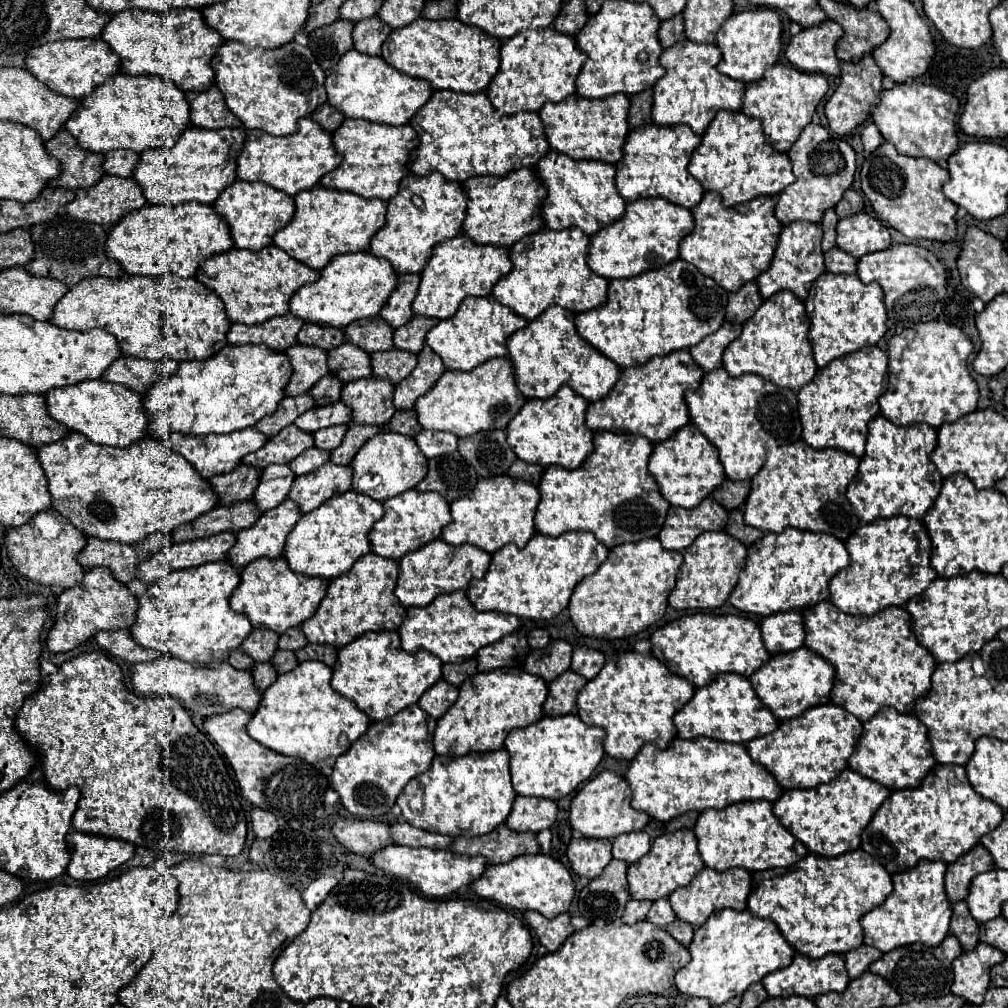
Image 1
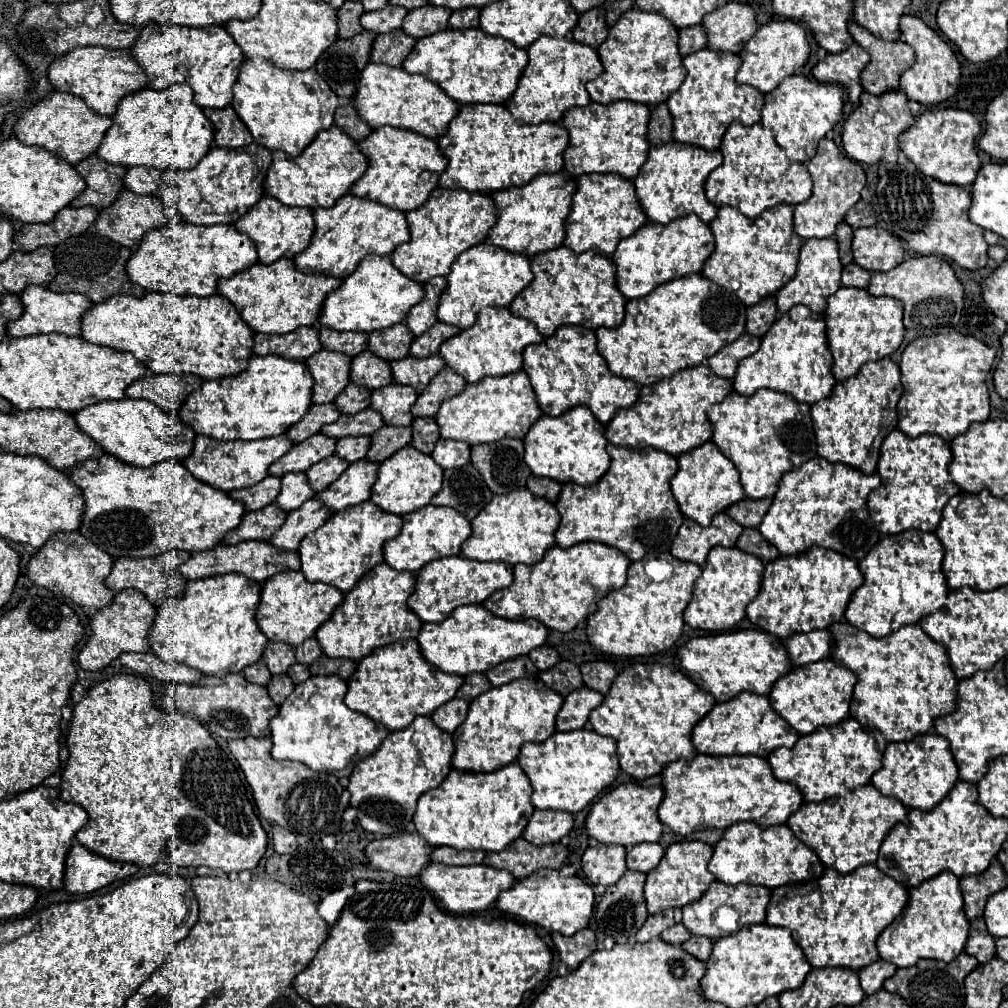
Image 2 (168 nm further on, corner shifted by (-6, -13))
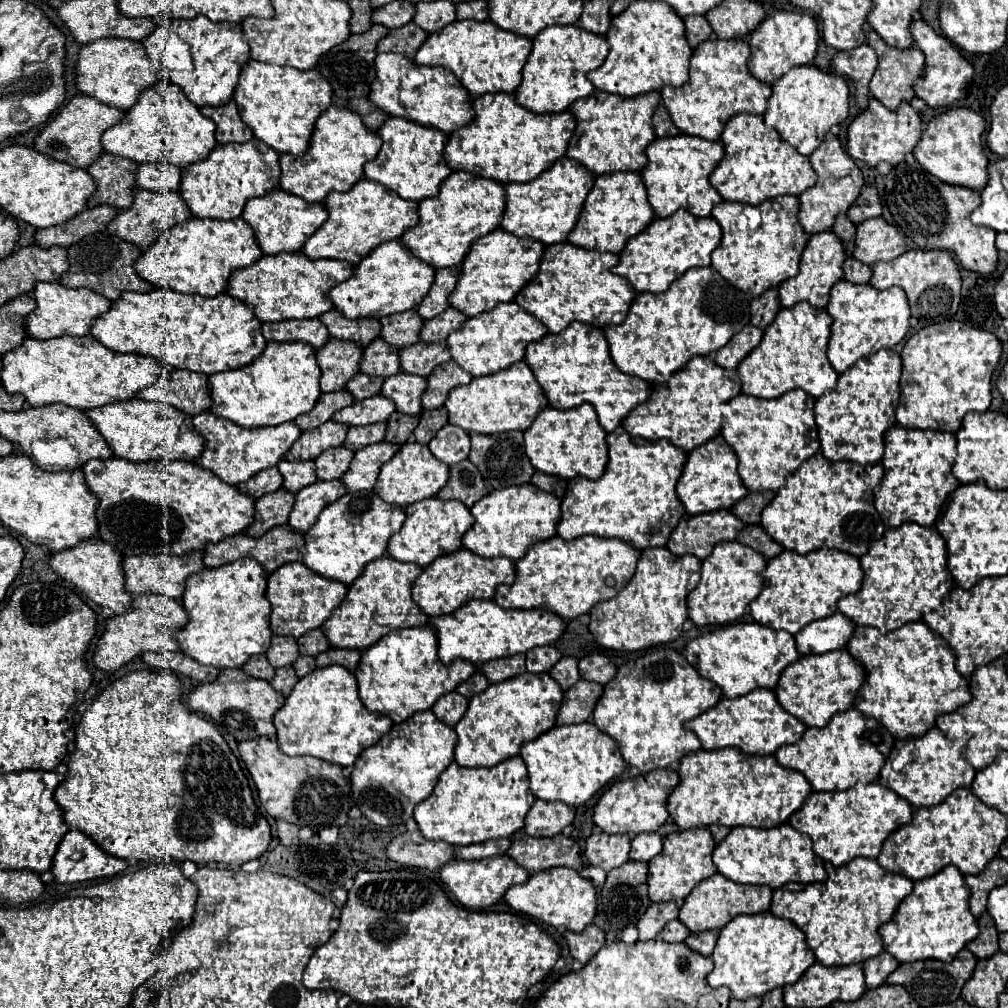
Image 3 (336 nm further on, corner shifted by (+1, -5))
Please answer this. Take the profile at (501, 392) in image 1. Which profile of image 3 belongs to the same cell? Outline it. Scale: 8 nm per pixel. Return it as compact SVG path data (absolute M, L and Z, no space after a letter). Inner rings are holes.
M520 360L518 364L512 364L510 368L498 374L472 378L470 384L452 388L444 404L444 408L448 410L450 424L466 432L478 432L478 434L526 430L534 422L534 416L546 406L548 406L548 400L524 360Z

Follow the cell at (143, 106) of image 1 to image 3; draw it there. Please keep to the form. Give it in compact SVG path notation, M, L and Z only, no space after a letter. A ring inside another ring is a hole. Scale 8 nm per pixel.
M154 82L142 90L138 102L124 114L124 118L102 134L102 148L114 156L130 158L134 162L170 162L178 168L194 164L208 156L208 148L216 146L216 124L202 116L200 110L186 98L174 82Z

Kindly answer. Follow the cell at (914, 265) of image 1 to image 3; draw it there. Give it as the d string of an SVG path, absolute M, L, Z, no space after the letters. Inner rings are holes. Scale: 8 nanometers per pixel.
M908 250L896 260L878 262L872 266L870 284L874 288L890 288L900 286L910 304L910 332L918 332L930 324L944 322L952 318L960 304L960 272L954 258L946 250Z

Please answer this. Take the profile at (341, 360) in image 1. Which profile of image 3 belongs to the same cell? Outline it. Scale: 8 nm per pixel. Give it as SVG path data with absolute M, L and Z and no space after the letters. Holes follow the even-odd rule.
M382 338L372 340L364 350L362 350L362 362L360 362L360 372L368 376L392 376L400 372L400 356L398 350L390 348Z

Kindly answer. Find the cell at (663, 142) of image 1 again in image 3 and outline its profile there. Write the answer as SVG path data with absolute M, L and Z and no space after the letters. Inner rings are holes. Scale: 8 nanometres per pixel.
M688 134L656 138L646 148L646 156L648 164L642 170L642 180L648 190L648 202L658 218L666 218L680 208L692 212L694 216L710 216L712 208L722 202L722 196L708 182L710 172L724 158L724 144L720 140L710 142Z

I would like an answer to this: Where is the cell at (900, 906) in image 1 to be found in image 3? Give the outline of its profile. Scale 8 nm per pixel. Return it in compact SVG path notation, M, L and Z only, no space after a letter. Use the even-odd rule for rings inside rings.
M946 866L934 876L914 882L910 896L902 900L892 920L884 922L878 930L884 950L890 952L898 962L914 962L936 958L950 962L954 956L978 936L978 922L968 910L968 888L962 872L954 866Z

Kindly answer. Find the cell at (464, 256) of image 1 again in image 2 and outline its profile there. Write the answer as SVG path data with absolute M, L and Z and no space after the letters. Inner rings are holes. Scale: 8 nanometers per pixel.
M481 242L459 254L447 276L449 286L445 288L439 302L439 322L447 322L459 328L469 328L475 324L481 308L487 306L509 306L513 298L533 280L529 256L509 254L503 248L493 248L489 242Z

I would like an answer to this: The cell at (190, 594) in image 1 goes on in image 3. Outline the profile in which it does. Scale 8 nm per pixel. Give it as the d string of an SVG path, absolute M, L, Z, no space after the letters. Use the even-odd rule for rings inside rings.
M238 560L188 576L182 596L188 622L176 632L180 650L216 668L242 668L252 654L264 654L272 636L270 604L264 592L266 572L256 560Z

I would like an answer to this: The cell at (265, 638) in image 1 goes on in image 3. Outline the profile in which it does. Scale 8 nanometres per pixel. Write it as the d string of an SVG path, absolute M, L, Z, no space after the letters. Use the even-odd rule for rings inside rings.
M272 636L266 658L274 668L290 666L296 656L298 656L298 644L292 636Z

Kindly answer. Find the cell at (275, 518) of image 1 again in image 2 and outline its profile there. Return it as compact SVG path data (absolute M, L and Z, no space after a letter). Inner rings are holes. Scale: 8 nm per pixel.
M311 498L297 510L291 510L287 514L285 524L277 530L277 534L271 538L271 544L281 550L297 550L299 542L313 530L317 530L321 524L329 520L333 512L321 504L321 500Z

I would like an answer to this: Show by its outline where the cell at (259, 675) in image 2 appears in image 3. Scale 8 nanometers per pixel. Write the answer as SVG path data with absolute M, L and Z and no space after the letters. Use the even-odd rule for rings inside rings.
M258 654L258 656L252 656L244 666L242 670L252 676L252 678L262 678L262 680L272 680L274 676L274 668L270 666L270 662L266 660L264 654Z

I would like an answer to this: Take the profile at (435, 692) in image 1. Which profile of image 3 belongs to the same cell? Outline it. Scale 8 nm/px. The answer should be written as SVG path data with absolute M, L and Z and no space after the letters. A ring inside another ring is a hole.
M448 692L442 698L438 698L438 702L432 706L432 712L446 726L454 728L458 724L458 720L464 716L466 708L468 708L468 700L464 696L460 696L458 692Z

